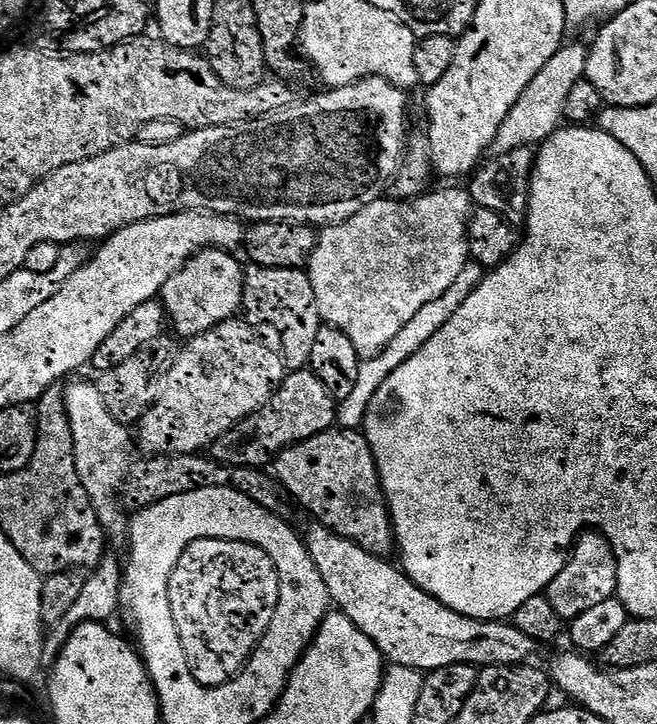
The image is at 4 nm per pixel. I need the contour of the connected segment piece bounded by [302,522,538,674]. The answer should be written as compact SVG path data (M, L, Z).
M312 522L309 525L308 529L303 529L302 539L310 558L314 558L314 566L318 566L318 574L322 574L322 580L326 582L326 590L330 590L333 605L346 618L350 618L350 622L354 622L354 626L358 626L358 630L366 634L366 638L370 638L374 646L378 646L385 661L391 662L395 667L413 668L421 674L437 672L455 664L470 664L477 670L515 668L527 665L531 661L528 659L538 649L537 642L516 628L514 623L474 620L460 616L423 592L391 559L362 550L362 546L337 536L324 524Z

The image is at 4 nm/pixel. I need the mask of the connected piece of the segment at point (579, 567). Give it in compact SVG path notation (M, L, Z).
M589 530L577 539L570 552L570 559L565 563L562 574L554 578L546 597L553 604L564 622L579 618L588 610L616 596L618 586L618 562L610 542L601 532Z

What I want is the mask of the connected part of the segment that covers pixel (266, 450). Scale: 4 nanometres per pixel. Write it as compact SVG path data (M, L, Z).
M308 368L293 371L285 379L271 404L280 404L280 406L278 408L274 406L274 410L271 410L272 414L268 414L268 407L263 408L251 420L245 420L239 429L240 441L232 448L234 458L232 460L237 465L263 469L266 466L264 464L271 465L276 457L290 446L331 431L337 423L338 402Z

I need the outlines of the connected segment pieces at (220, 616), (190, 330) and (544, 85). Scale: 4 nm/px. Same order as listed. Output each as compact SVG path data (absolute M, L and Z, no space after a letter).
M199 540L184 551L182 558L178 558L178 566L174 566L167 589L174 626L178 630L178 638L182 638L182 650L186 650L186 662L194 678L204 688L223 689L244 671L244 665L259 648L270 622L276 616L280 575L274 562L253 544L237 540Z
M204 250L200 253L197 253L192 257L191 260L185 264L184 269L180 272L177 272L170 278L170 282L166 282L164 291L162 293L162 303L164 305L164 311L168 313L168 318L171 324L171 327L176 327L176 332L183 338L191 338L194 336L200 336L204 332L209 332L210 329L218 327L222 322L233 319L241 311L242 305L244 303L244 274L246 271L245 265L240 265L238 261L234 258L235 255L231 251L221 251L221 250Z
M565 43L554 54L534 78L524 92L522 98L512 108L511 113L507 116L506 122L503 123L502 130L499 131L498 138L495 142L495 149L500 152L509 152L516 148L527 148L538 146L559 129L569 111L568 99L572 96L572 91L579 86L580 80L585 79L588 71L588 54L589 49L580 44Z

